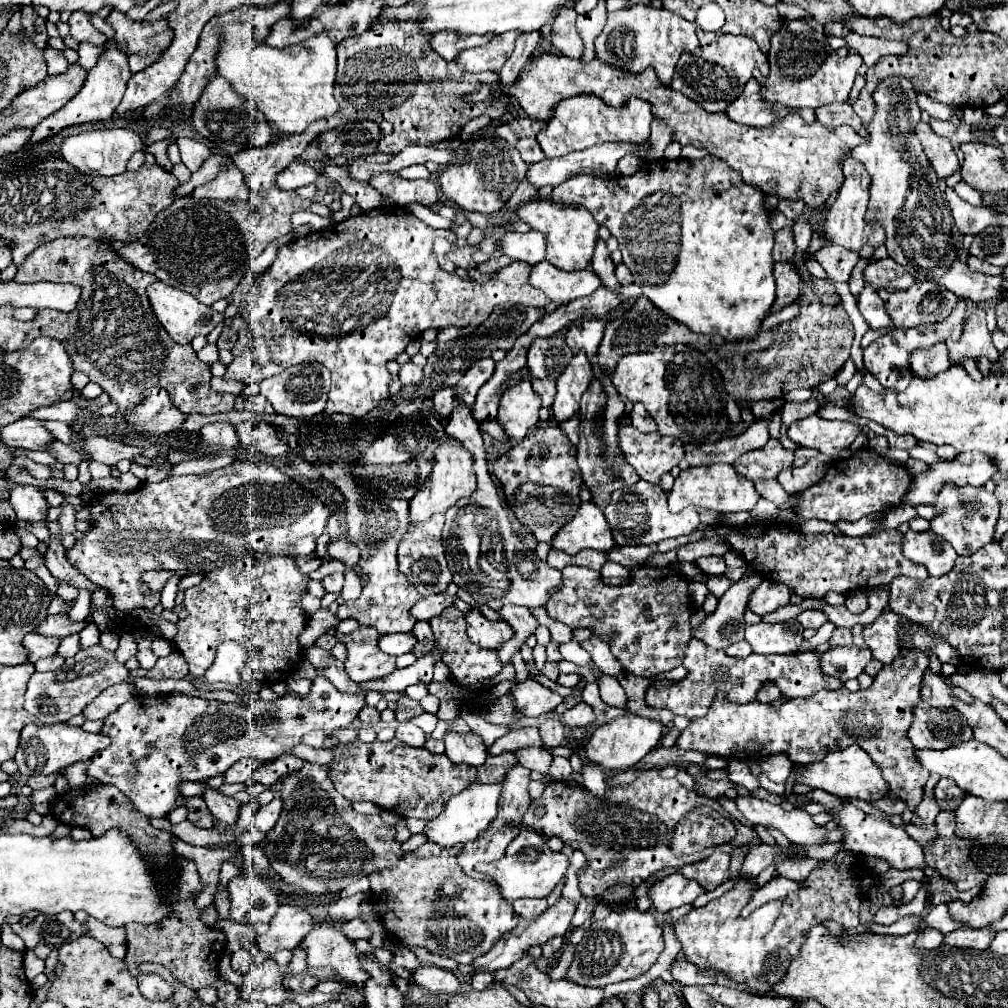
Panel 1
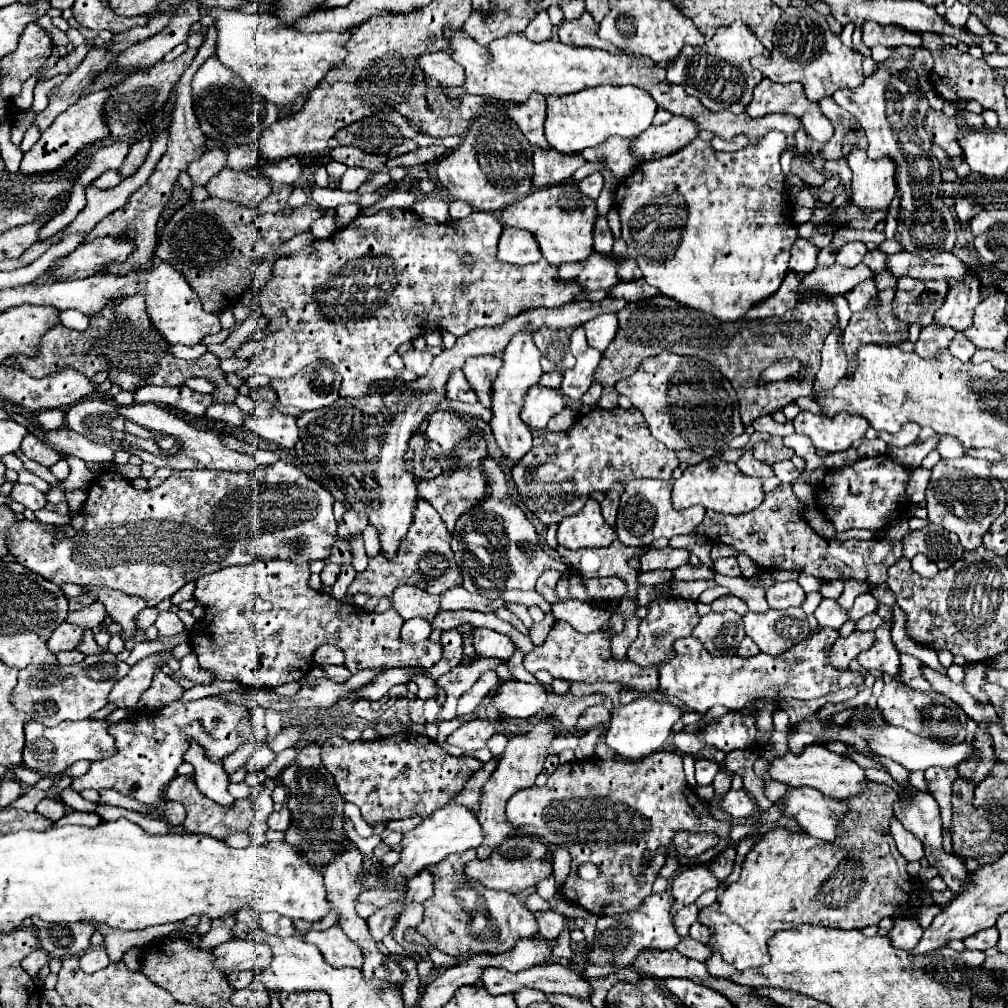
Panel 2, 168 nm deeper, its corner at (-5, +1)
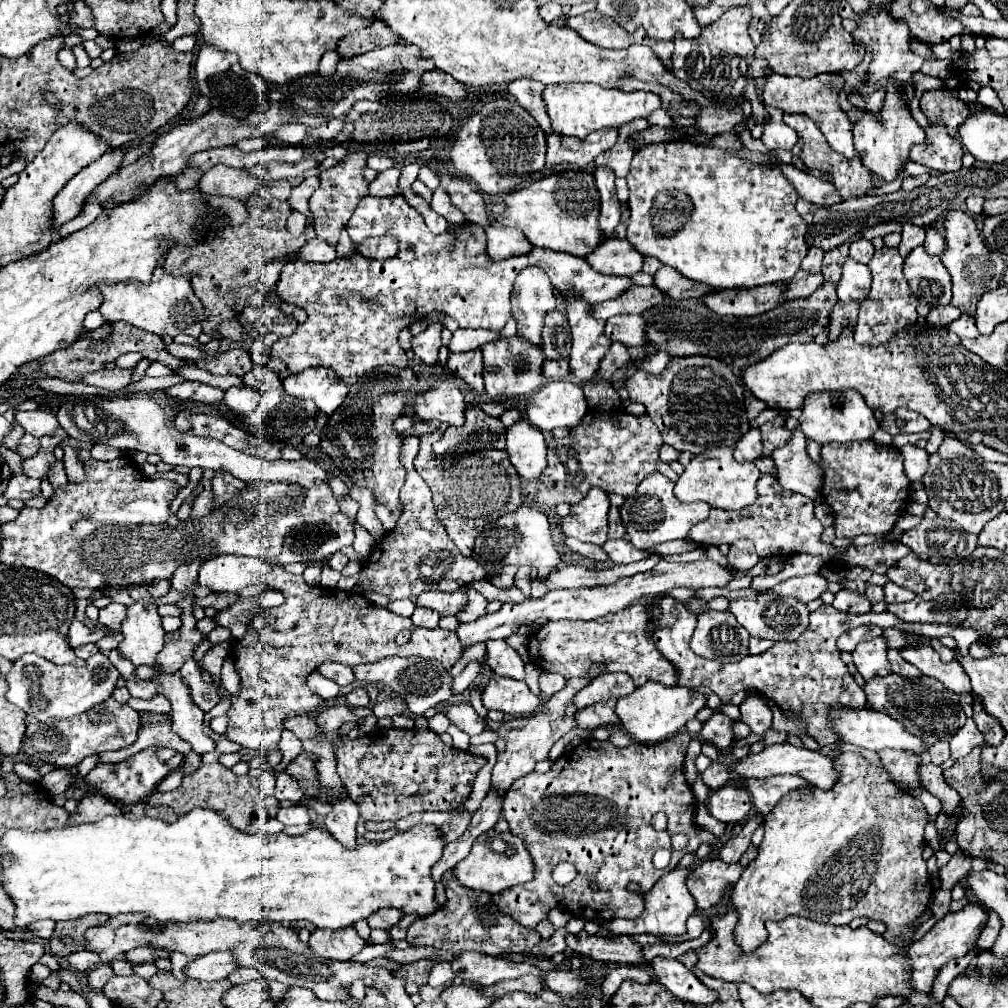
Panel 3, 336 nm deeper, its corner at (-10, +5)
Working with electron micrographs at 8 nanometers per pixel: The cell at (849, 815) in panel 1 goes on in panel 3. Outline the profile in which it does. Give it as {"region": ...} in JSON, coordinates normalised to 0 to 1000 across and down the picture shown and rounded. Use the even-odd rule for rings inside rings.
{"region":[[[786,768],[764,770],[764,772],[736,772],[734,776],[742,784],[750,804],[758,810],[768,804],[768,800],[776,794],[776,790],[780,790],[790,782],[802,780],[800,774]]]}

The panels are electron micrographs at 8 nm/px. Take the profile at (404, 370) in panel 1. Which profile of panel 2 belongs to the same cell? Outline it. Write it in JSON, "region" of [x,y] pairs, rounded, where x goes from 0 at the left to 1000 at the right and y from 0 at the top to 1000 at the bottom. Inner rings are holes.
{"region":[[[406,347],[402,353],[400,353],[400,359],[402,359],[402,365],[410,367],[414,373],[422,373],[426,363],[428,363],[428,357],[430,353],[422,347]]]}

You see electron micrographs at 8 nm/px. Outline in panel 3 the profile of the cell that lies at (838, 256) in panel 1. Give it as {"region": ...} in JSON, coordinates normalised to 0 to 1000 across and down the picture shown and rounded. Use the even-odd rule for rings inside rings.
{"region":[[[853,236],[853,238],[847,238],[843,242],[843,254],[849,258],[849,260],[855,260],[855,262],[861,262],[863,256],[867,252],[867,244],[863,238],[859,236]]]}

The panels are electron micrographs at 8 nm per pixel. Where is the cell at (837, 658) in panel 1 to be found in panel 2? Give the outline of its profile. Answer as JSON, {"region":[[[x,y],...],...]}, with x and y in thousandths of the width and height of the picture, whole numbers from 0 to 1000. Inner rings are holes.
{"region":[[[846,627],[840,633],[830,633],[826,643],[822,645],[822,653],[826,661],[834,667],[842,665],[842,657],[848,655],[854,647],[858,647],[866,639],[866,627]]]}

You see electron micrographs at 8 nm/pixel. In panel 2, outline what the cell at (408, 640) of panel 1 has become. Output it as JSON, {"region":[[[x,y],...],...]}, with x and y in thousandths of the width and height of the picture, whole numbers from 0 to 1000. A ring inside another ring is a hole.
{"region":[[[410,613],[410,615],[402,617],[398,623],[398,635],[404,639],[420,637],[426,633],[426,629],[428,629],[428,619],[418,613]]]}

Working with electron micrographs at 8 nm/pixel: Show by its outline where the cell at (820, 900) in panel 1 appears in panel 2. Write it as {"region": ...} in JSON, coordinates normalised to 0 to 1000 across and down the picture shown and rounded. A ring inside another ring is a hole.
{"region":[[[876,762],[860,764],[862,782],[850,790],[850,794],[838,794],[846,804],[852,806],[848,813],[838,817],[838,829],[830,835],[816,835],[805,831],[803,827],[785,827],[781,823],[767,823],[751,835],[737,853],[737,863],[731,875],[723,877],[721,883],[711,891],[709,897],[693,903],[691,913],[705,923],[705,931],[701,940],[705,944],[713,944],[719,954],[727,956],[731,962],[741,962],[749,958],[757,958],[763,954],[761,933],[769,929],[773,923],[785,923],[793,917],[809,917],[809,919],[828,919],[830,911],[834,911],[834,921],[850,921],[872,917],[878,909],[888,913],[884,921],[884,935],[890,940],[906,942],[914,933],[914,919],[906,913],[896,913],[902,901],[912,897],[912,887],[902,877],[900,853],[892,847],[886,831],[880,831],[870,817],[878,817],[882,821],[882,812],[886,810],[886,794],[890,794],[890,786],[886,784],[888,774]]]}

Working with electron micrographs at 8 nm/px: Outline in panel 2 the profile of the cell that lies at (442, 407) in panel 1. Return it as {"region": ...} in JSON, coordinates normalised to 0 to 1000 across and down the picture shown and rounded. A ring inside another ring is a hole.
{"region":[[[449,367],[449,371],[447,371],[447,375],[443,379],[443,395],[465,399],[465,401],[473,399],[473,393],[467,389],[467,385],[465,385],[457,367]]]}

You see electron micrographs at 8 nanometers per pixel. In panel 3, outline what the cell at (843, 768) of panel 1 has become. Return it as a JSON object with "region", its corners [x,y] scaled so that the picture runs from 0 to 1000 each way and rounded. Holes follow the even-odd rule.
{"region":[[[768,738],[768,740],[760,740],[756,746],[752,748],[742,748],[736,754],[726,756],[724,766],[728,766],[730,770],[748,770],[748,772],[760,772],[760,770],[770,770],[770,768],[790,768],[794,772],[798,772],[804,780],[810,780],[813,784],[823,784],[829,770],[825,764],[825,752],[823,750],[815,750],[812,746],[806,746],[798,740],[786,740],[786,738]]]}

